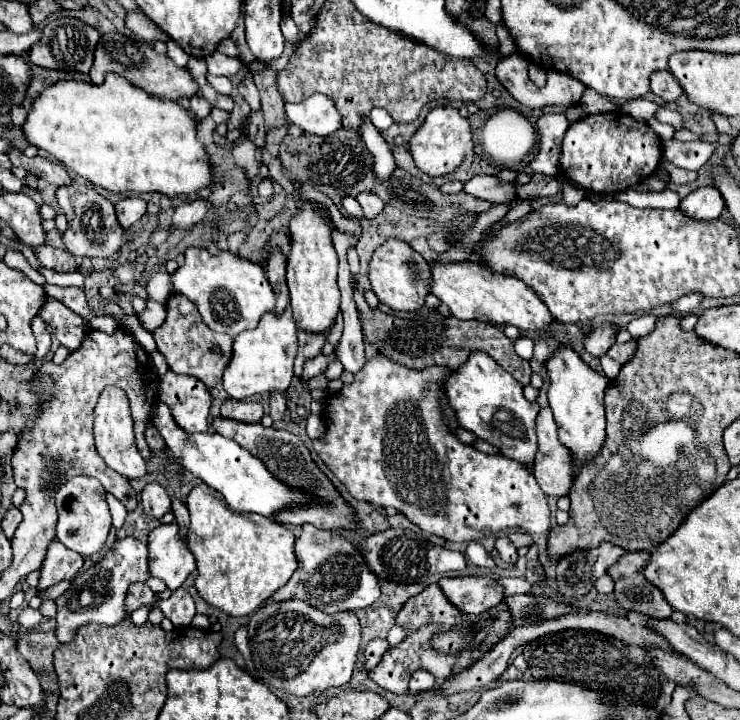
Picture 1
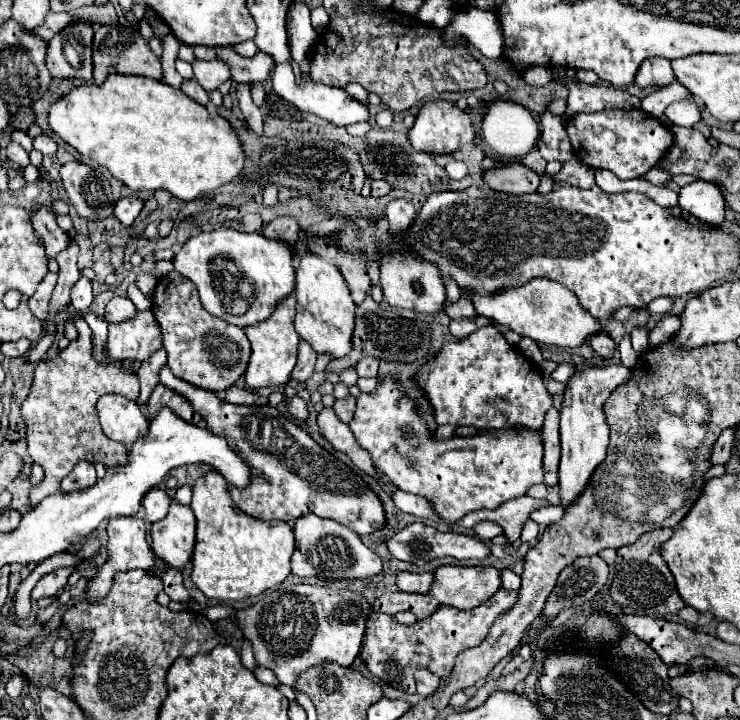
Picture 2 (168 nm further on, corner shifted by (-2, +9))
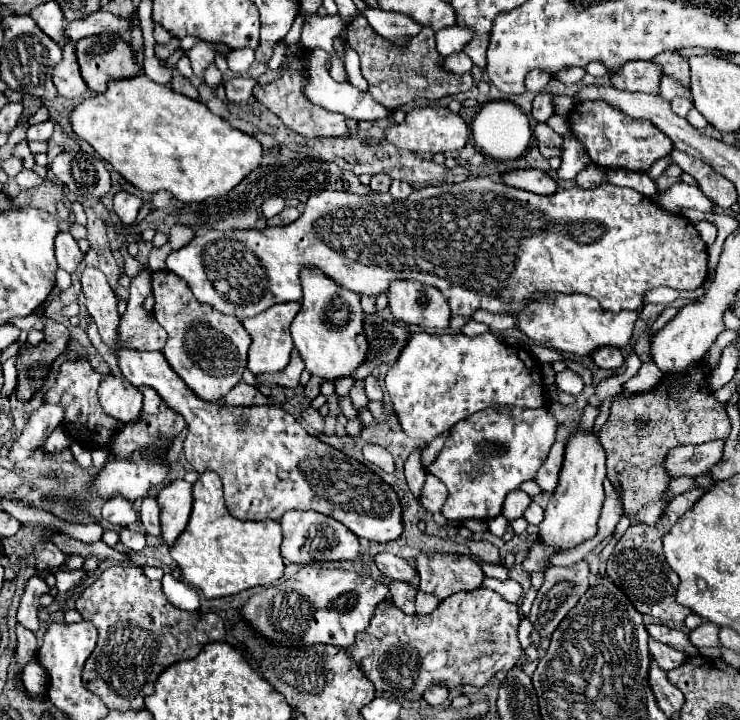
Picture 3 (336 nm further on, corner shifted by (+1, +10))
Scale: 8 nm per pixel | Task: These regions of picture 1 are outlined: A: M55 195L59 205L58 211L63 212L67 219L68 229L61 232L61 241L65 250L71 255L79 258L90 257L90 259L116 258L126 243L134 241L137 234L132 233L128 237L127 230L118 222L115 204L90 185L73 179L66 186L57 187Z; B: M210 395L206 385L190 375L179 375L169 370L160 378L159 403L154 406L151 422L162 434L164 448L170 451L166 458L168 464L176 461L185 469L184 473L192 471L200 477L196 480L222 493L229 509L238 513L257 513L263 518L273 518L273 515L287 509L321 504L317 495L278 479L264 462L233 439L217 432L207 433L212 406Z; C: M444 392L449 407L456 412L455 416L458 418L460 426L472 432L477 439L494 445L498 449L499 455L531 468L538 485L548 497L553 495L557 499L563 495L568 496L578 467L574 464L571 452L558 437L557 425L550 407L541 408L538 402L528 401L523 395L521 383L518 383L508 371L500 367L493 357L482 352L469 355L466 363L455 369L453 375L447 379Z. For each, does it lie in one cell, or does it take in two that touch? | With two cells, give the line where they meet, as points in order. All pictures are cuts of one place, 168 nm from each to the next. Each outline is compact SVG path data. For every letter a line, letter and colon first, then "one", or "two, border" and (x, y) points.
A: one
B: two, border (159, 402), (163, 402), (167, 406), (174, 421), (189, 433), (206, 433)
C: two, border (541, 408), (535, 417), (538, 448), (532, 467)

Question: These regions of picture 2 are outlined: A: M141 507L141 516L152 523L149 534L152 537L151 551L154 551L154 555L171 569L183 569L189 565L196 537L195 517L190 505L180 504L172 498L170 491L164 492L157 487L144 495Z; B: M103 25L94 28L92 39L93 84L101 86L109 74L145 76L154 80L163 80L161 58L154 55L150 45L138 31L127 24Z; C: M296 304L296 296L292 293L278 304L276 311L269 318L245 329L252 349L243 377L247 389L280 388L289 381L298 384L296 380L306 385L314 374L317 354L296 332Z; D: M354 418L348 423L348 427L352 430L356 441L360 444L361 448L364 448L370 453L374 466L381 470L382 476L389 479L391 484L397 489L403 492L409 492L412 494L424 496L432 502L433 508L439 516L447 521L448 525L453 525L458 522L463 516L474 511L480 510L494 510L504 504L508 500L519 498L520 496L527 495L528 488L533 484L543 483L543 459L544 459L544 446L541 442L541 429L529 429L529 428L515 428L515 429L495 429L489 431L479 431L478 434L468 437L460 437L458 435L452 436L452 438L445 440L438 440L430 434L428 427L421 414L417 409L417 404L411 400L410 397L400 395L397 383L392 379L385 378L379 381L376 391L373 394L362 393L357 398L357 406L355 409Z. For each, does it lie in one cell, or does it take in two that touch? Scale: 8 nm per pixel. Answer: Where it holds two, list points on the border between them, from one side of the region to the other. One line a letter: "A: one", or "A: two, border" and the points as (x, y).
A: two, border (172, 498), (167, 511), (160, 519), (152, 523)
B: one
C: two, border (300, 339), (297, 347), (296, 363), (290, 374), (291, 380)
D: one

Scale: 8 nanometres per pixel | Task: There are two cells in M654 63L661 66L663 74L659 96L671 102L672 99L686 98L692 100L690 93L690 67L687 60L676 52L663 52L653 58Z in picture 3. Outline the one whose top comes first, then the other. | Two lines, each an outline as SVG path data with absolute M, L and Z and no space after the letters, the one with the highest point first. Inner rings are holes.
M663 52L653 58L654 63L661 66L663 74L672 77L683 86L690 85L690 67L687 60L676 52Z
M667 75L661 78L658 94L669 102L676 98L692 100L690 88L688 88L688 86L683 86L682 83L678 83L676 80L672 80L672 77L668 77Z

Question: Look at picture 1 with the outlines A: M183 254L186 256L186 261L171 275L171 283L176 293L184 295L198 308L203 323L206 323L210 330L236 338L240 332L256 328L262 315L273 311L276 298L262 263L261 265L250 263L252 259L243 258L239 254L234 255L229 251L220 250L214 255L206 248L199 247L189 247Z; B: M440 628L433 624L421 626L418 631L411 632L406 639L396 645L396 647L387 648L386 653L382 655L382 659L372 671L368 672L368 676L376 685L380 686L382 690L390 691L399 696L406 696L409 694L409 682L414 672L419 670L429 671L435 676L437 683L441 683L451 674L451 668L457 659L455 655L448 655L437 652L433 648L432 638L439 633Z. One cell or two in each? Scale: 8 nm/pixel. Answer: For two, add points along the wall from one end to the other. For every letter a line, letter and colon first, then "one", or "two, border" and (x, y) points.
A: one
B: one

